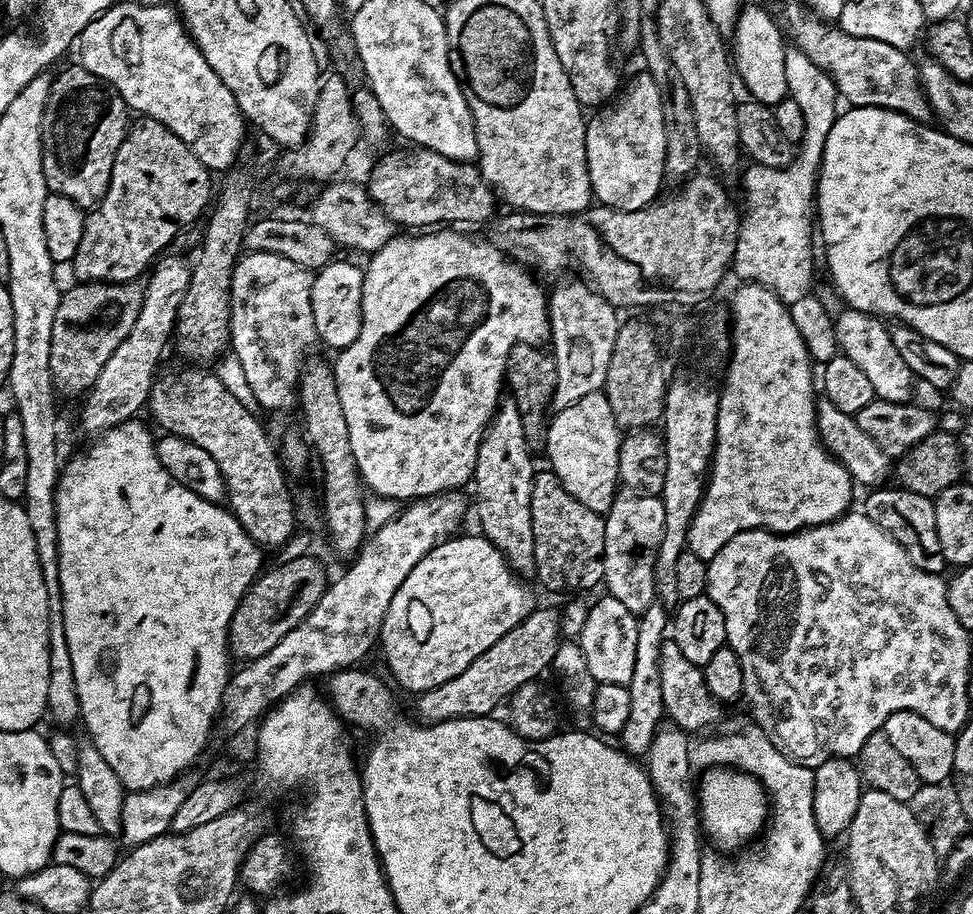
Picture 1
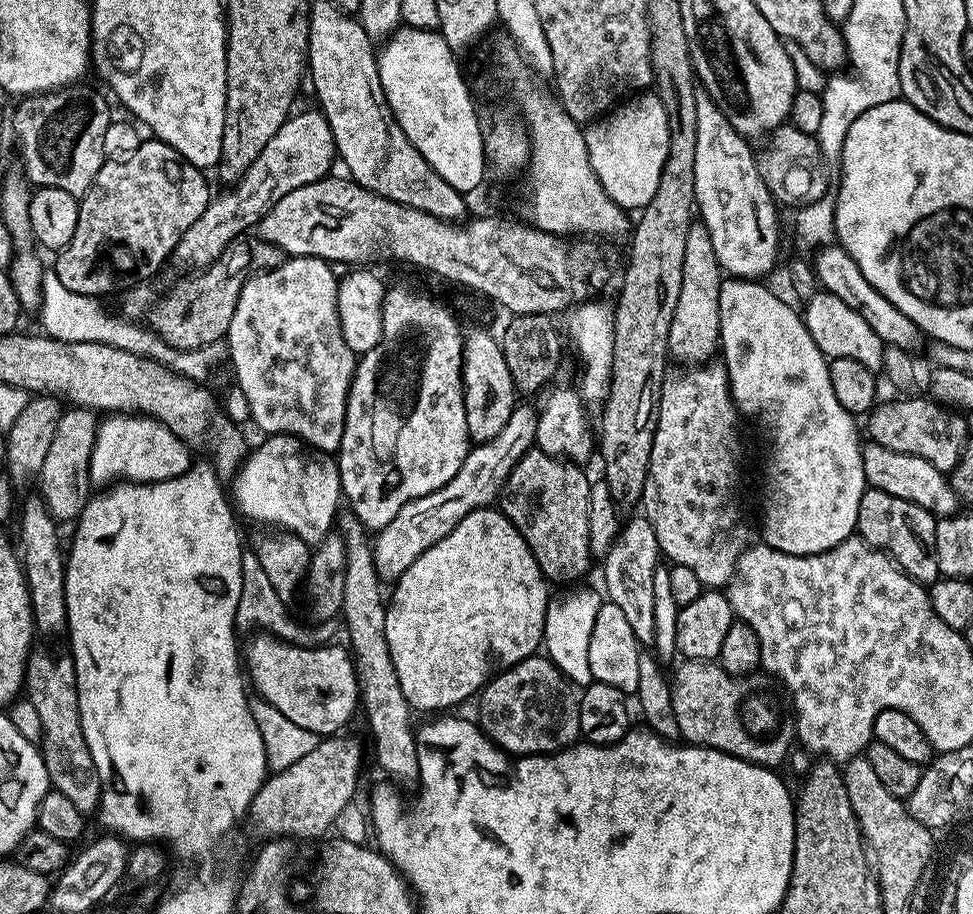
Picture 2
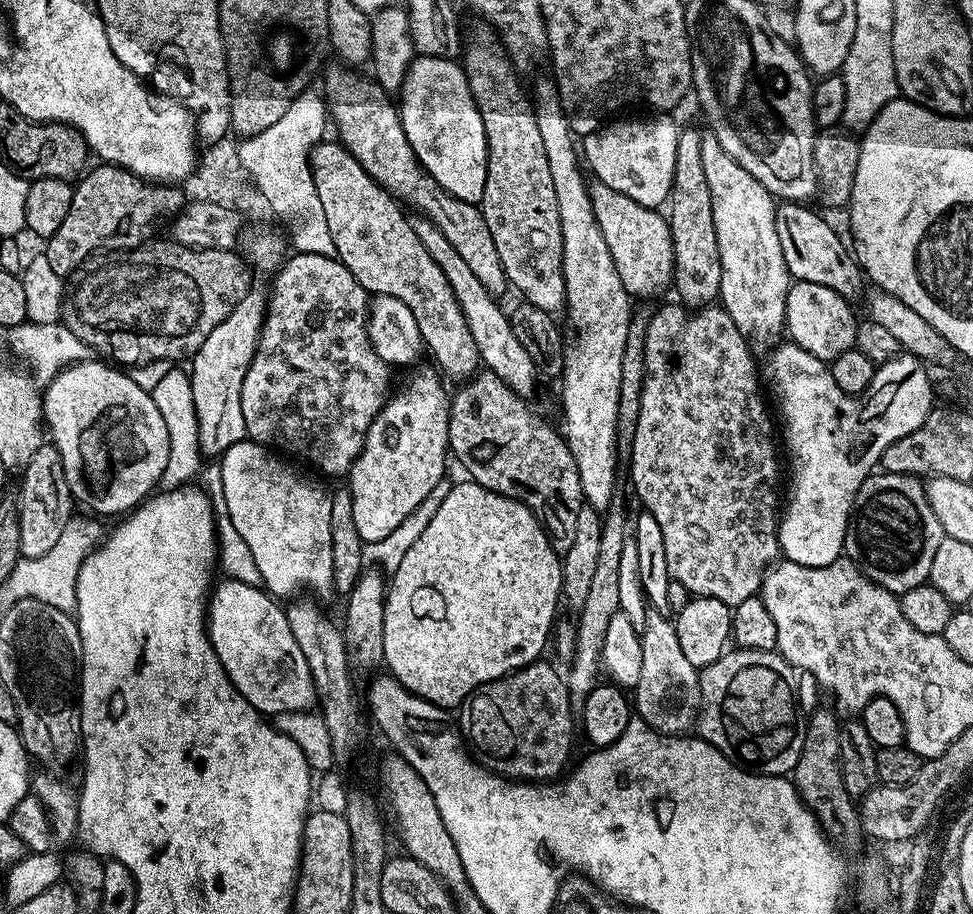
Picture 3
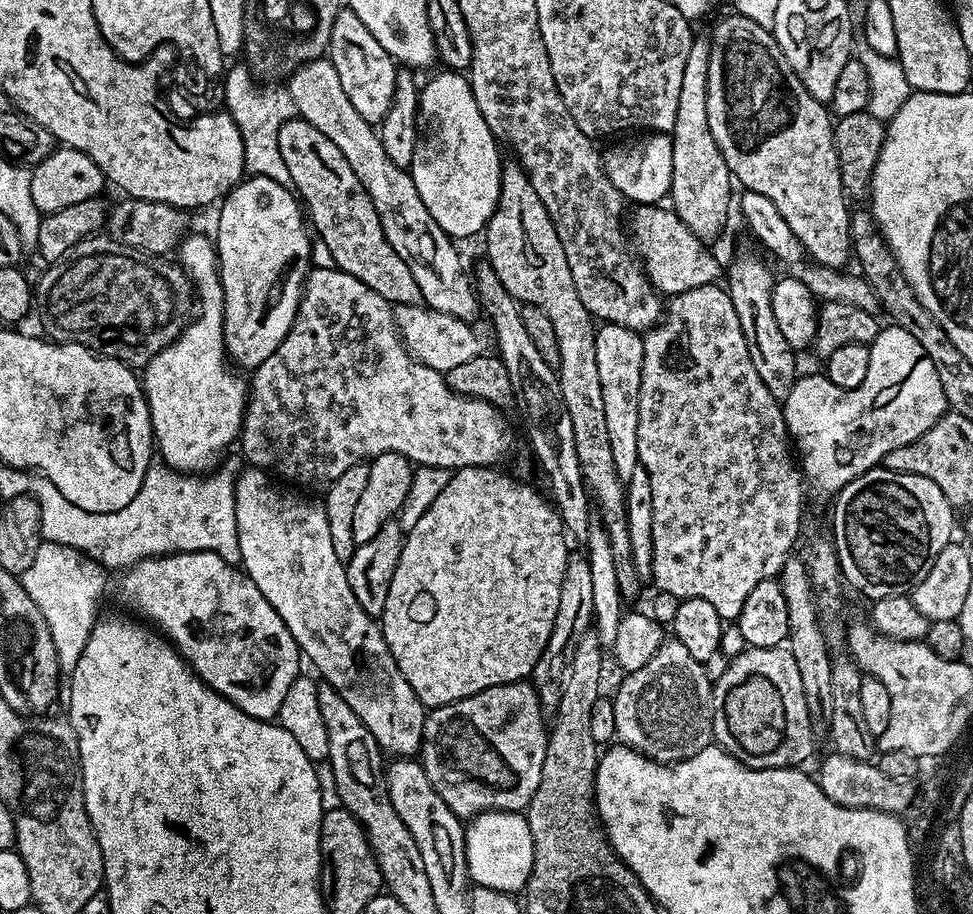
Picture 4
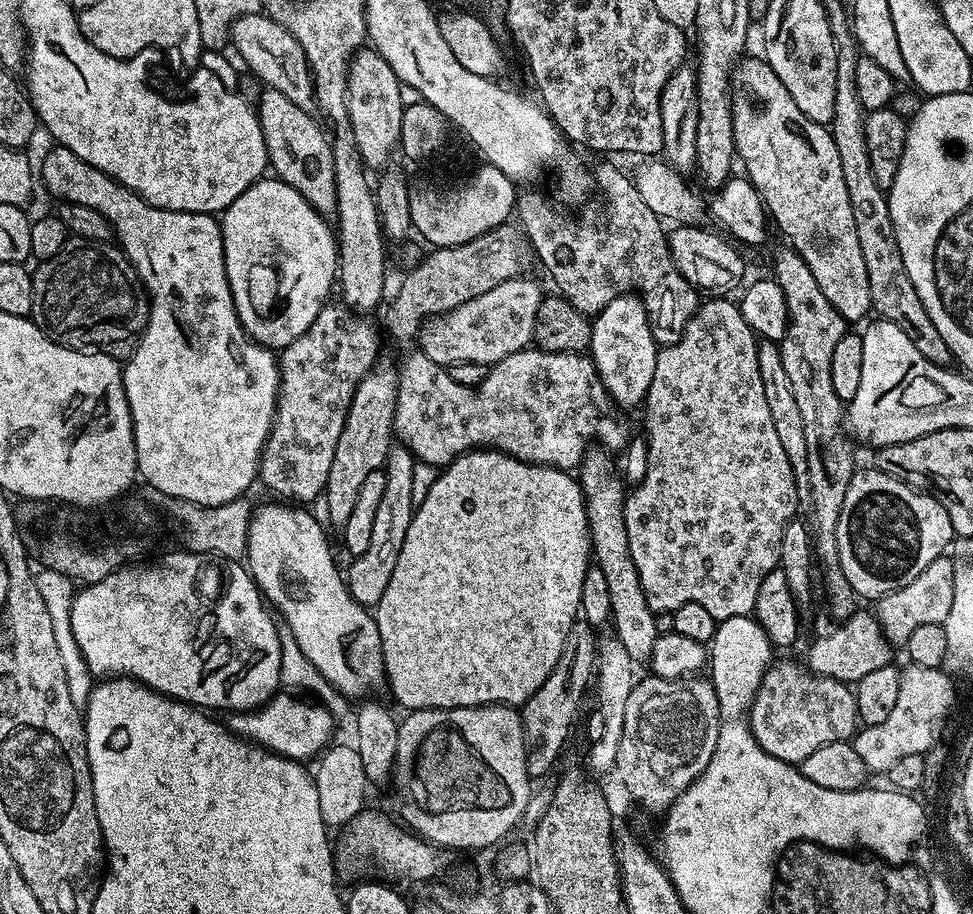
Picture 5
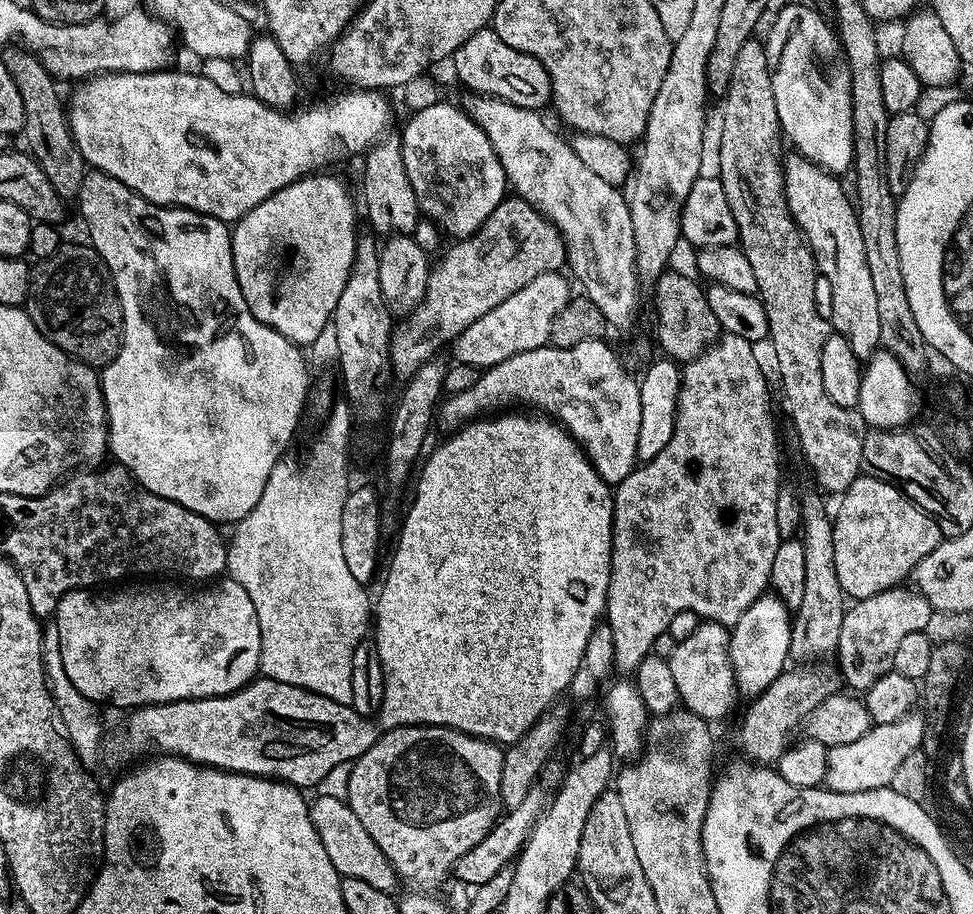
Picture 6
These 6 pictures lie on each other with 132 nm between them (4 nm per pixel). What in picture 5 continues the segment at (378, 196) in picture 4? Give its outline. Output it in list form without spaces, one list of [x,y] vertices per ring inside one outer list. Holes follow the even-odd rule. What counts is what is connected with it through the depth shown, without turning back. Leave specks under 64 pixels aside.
[[[263,11],[246,14],[233,22],[230,44],[232,48],[236,47],[236,52],[244,59],[245,66],[261,80],[265,89],[278,90],[304,109],[313,107],[312,71],[306,62],[306,54],[302,46],[298,46],[296,39],[278,22],[274,22]]]

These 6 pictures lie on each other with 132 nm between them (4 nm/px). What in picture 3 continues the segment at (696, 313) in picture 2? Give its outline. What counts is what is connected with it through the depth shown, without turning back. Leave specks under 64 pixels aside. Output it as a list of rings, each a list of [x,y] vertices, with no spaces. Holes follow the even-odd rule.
[[[684,128],[678,138],[678,150],[674,154],[674,178],[672,195],[667,201],[666,219],[672,232],[674,246],[674,292],[689,309],[707,308],[717,303],[722,282],[722,262],[718,254],[718,234],[714,234],[714,206],[710,202],[710,186],[706,186],[706,173],[702,170],[702,132],[701,129]]]

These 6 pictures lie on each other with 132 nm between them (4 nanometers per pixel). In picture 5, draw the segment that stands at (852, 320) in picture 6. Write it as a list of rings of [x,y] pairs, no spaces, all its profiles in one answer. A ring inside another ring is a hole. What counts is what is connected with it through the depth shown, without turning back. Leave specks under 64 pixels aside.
[[[741,59],[730,73],[732,129],[739,163],[744,163],[746,178],[756,187],[771,223],[773,220],[780,227],[781,234],[788,239],[785,241],[804,259],[806,266],[810,266],[810,274],[814,274],[814,282],[818,282],[830,306],[834,306],[846,322],[860,320],[872,312],[870,281],[866,279],[866,262],[858,247],[858,233],[854,230],[850,194],[842,179],[842,158],[838,158],[832,133],[825,125],[806,118],[806,114],[798,110],[794,98],[790,98],[790,92],[782,86],[767,60],[748,59]]]

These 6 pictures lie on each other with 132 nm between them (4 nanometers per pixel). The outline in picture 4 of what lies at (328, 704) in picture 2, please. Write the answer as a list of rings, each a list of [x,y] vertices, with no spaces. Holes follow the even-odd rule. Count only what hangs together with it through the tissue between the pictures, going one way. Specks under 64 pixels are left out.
[[[177,552],[139,560],[123,576],[121,598],[133,604],[153,629],[161,628],[156,630],[163,633],[204,685],[221,692],[227,700],[234,702],[234,706],[238,706],[238,710],[254,718],[272,720],[279,717],[286,690],[290,690],[292,683],[301,675],[302,653],[290,630],[286,630],[286,622],[278,618],[278,610],[266,602],[262,590],[254,586],[247,572],[237,565],[228,564],[213,552]]]

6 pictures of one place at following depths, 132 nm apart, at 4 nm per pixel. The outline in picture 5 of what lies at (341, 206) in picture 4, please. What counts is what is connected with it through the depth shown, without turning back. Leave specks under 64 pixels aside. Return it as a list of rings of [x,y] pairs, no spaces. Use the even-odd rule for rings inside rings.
[[[273,88],[263,89],[261,93],[256,109],[271,171],[277,179],[291,186],[305,203],[314,206],[320,215],[333,215],[336,211],[337,188],[329,139],[324,138],[323,130],[307,109],[298,106]]]

